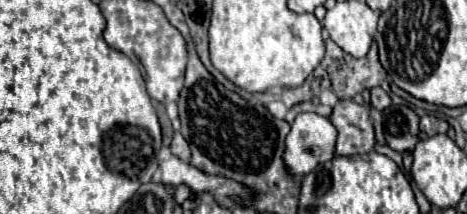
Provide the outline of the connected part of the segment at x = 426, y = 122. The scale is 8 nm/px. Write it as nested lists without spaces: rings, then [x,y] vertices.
[[[425,115],[425,117],[421,117],[419,129],[421,129],[425,135],[431,137],[431,135],[437,135],[437,133],[447,133],[449,125],[447,125],[447,121],[443,121],[443,119],[437,119],[437,117],[433,117],[433,115]]]

